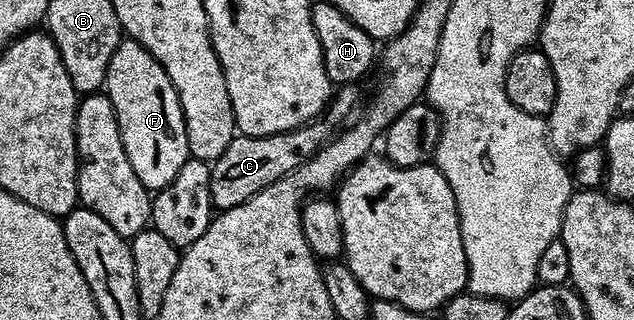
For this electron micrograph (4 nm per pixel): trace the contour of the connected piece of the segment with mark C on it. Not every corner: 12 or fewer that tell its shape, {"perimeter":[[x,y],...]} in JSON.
{"perimeter":[[342,85],[322,117],[236,135],[210,165],[212,205],[237,206],[301,166],[356,115]]}

